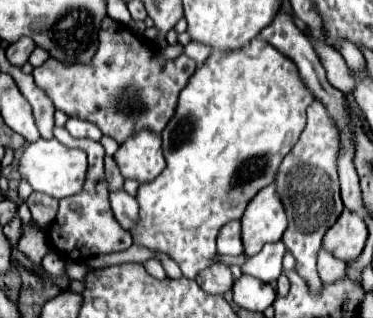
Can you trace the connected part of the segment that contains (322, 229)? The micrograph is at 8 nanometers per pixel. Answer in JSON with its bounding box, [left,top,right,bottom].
[275,101,343,293]

